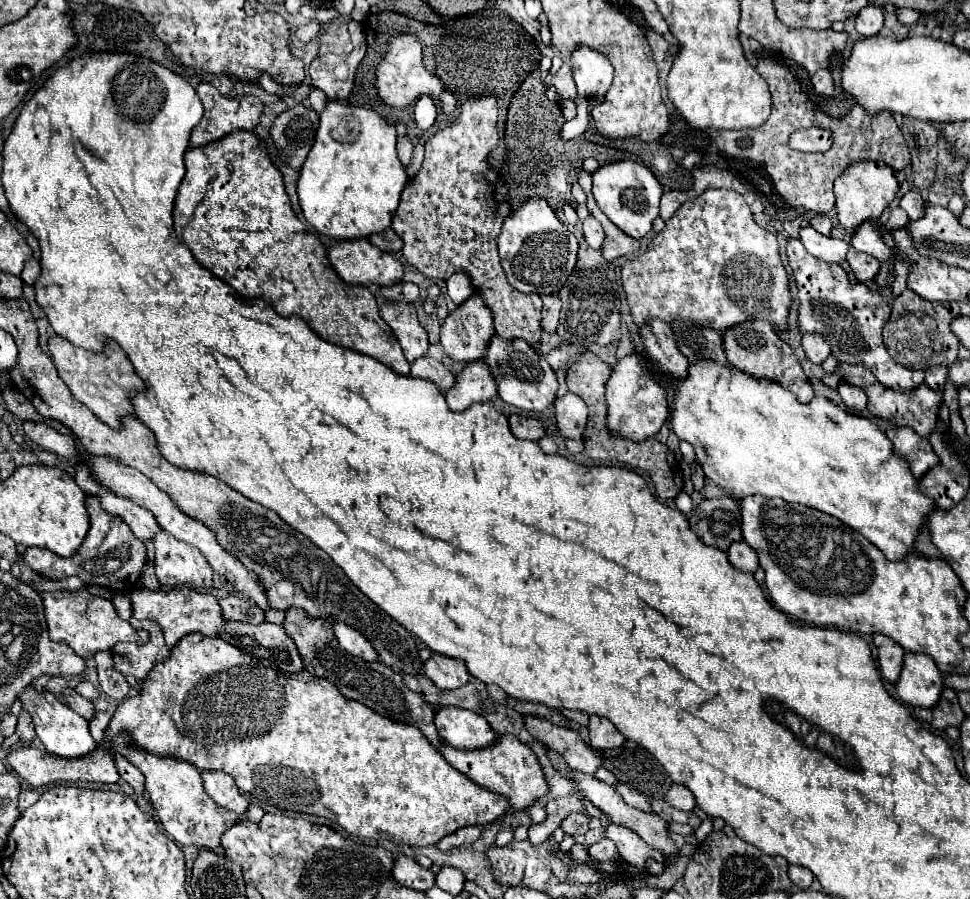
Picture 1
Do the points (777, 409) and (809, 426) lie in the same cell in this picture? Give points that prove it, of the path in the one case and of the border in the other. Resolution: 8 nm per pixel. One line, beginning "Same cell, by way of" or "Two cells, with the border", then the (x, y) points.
Same cell, by way of (793, 421)

